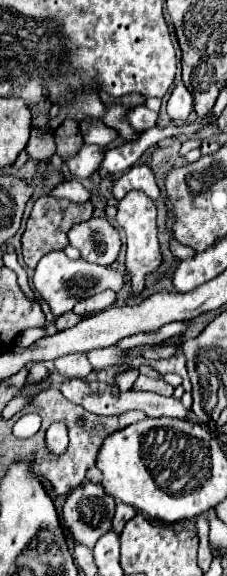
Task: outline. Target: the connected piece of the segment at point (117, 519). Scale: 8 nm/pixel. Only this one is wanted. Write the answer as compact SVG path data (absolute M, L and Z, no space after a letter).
M119 502L119 504L117 504L117 512L115 512L113 517L113 532L115 532L115 534L121 534L123 526L125 526L135 514L137 514L137 510L135 510L133 506L127 506L127 504Z

